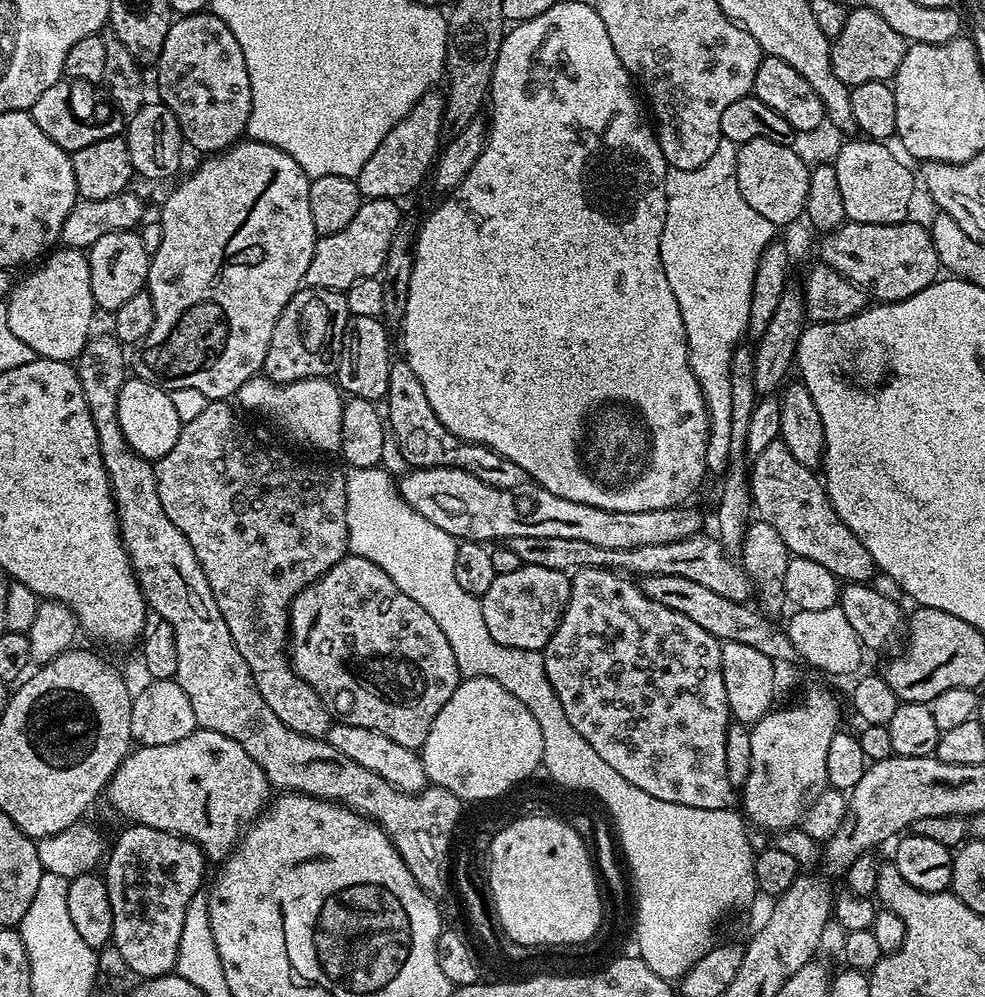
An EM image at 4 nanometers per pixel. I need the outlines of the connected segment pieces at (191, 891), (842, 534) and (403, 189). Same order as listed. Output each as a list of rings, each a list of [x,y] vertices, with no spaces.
[[[144,824],[127,825],[126,830],[122,831],[117,838],[113,848],[107,853],[104,867],[105,884],[107,886],[107,894],[110,897],[111,914],[114,921],[111,922],[112,928],[112,946],[116,948],[119,956],[124,960],[125,964],[137,975],[143,979],[152,979],[158,976],[169,975],[174,969],[177,960],[178,946],[181,944],[182,926],[185,925],[186,910],[189,908],[190,902],[201,891],[200,886],[208,866],[207,857],[196,843],[184,836],[175,835],[172,832],[156,830],[153,827],[146,827]]]
[[[770,443],[751,463],[748,475],[757,517],[774,526],[793,557],[816,563],[845,583],[869,583],[873,579],[876,567],[870,552],[838,518],[819,475],[803,466],[784,443]]]
[[[433,90],[426,93],[402,122],[398,122],[378,142],[378,150],[366,158],[366,166],[355,176],[356,185],[364,200],[395,200],[400,196],[408,196],[420,183],[425,183],[426,177],[432,171],[442,147],[440,131],[445,97],[439,91]]]

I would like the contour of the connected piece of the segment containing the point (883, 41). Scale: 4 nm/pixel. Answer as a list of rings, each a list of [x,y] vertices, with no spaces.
[[[853,8],[846,18],[846,26],[842,26],[842,34],[831,41],[831,46],[834,74],[838,74],[842,83],[855,86],[862,82],[891,81],[904,57],[906,41],[874,10]]]

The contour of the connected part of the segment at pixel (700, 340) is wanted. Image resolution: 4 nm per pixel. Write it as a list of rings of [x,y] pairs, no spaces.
[[[720,139],[718,142],[718,150],[714,150],[712,157],[707,162],[702,162],[702,166],[698,166],[694,170],[678,170],[677,168],[669,168],[666,174],[666,222],[662,226],[662,234],[660,235],[660,257],[662,258],[662,270],[666,270],[666,282],[670,282],[670,290],[674,290],[674,299],[678,302],[678,310],[682,310],[682,326],[686,326],[686,342],[688,343],[688,361],[690,362],[690,370],[694,374],[694,378],[698,382],[701,394],[703,396],[703,404],[707,408],[707,426],[708,426],[708,442],[707,442],[707,469],[712,473],[723,473],[728,467],[728,456],[730,446],[730,364],[731,356],[734,354],[737,345],[741,343],[742,338],[748,330],[748,319],[750,318],[750,298],[754,290],[754,274],[758,270],[758,262],[762,258],[762,254],[768,245],[777,239],[777,225],[766,222],[766,218],[762,218],[762,214],[758,214],[758,210],[750,207],[746,198],[742,198],[742,190],[738,190],[738,174],[736,173],[736,150],[738,145],[729,140]]]

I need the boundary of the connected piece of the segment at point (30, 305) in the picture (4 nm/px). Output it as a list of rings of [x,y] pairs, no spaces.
[[[60,246],[36,267],[31,269],[33,272],[25,280],[17,279],[12,293],[8,295],[6,303],[10,330],[14,330],[16,337],[22,338],[22,342],[26,342],[26,346],[30,346],[30,350],[34,350],[37,357],[45,360],[75,361],[88,345],[90,339],[88,331],[92,328],[92,315],[97,315],[98,312],[94,294],[90,290],[88,257],[81,249]]]

